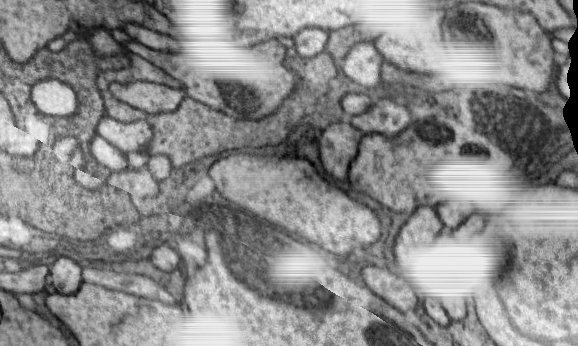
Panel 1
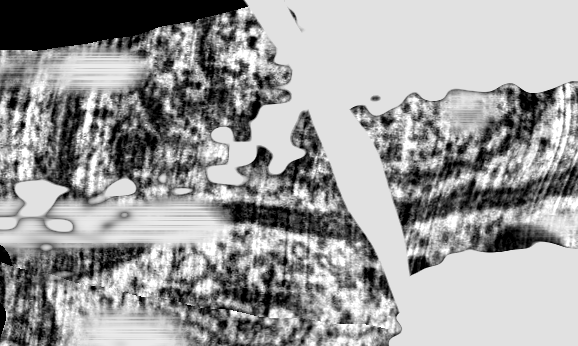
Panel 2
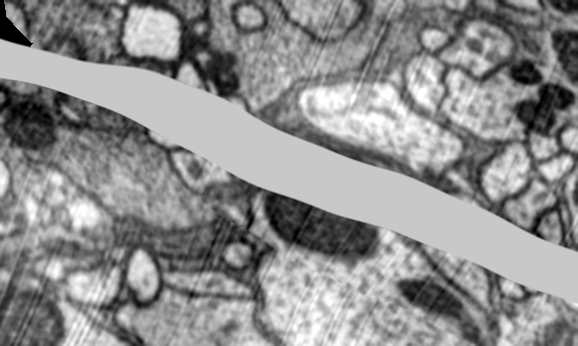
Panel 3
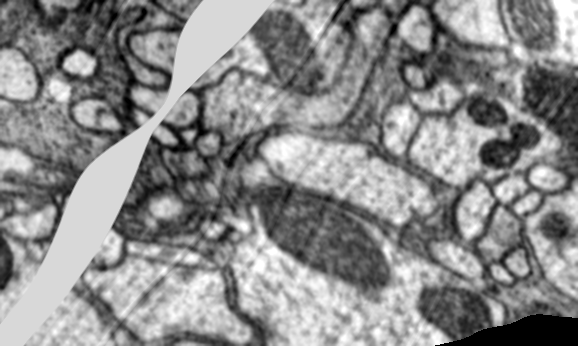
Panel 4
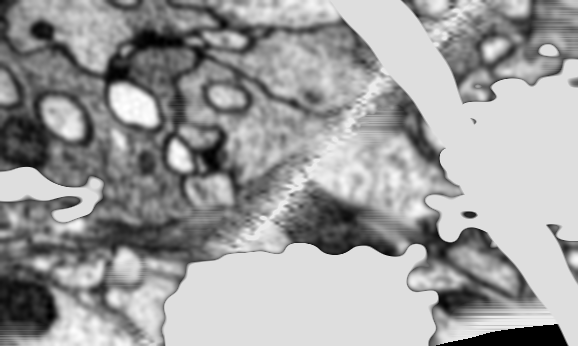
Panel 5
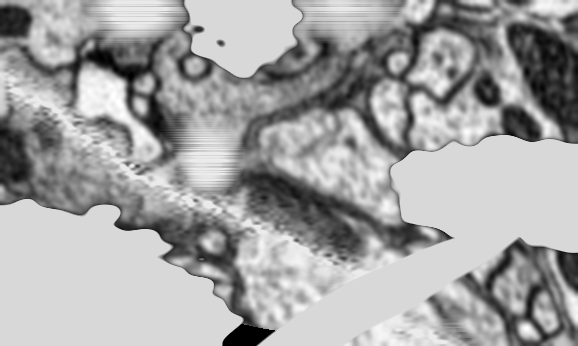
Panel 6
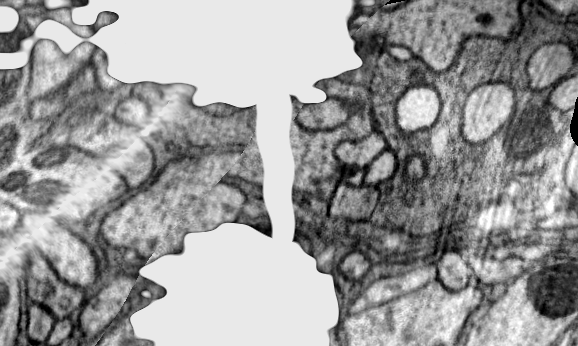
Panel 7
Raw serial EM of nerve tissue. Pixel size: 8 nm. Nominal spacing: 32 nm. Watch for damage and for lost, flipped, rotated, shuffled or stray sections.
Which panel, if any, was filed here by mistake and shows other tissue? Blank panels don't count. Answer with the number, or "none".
2

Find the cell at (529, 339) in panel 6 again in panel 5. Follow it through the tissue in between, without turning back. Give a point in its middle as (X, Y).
(576, 257)

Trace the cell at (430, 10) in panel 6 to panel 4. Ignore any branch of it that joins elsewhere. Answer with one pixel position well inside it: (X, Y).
(416, 28)

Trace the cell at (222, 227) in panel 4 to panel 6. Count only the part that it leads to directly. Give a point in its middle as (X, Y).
(213, 242)

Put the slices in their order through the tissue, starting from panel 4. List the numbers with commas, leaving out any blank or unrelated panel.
4, 1, 7, 5, 3, 6

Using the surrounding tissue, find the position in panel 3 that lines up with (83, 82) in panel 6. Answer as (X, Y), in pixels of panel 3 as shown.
(134, 21)

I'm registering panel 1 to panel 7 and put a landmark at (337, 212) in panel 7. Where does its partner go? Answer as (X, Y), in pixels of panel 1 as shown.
(150, 193)

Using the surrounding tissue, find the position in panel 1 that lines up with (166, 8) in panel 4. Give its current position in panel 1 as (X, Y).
(155, 65)

